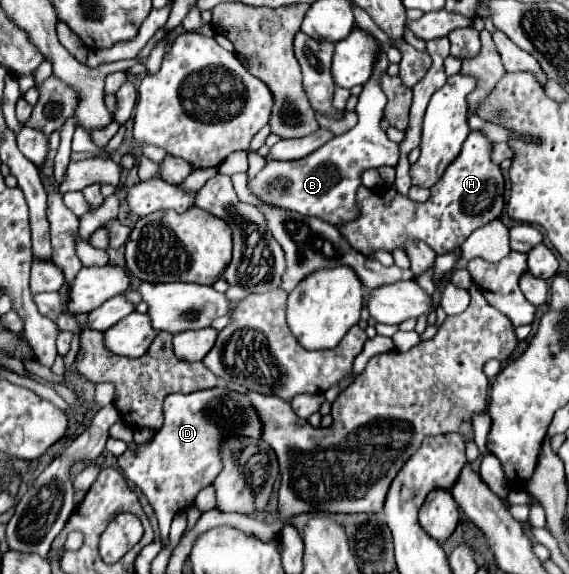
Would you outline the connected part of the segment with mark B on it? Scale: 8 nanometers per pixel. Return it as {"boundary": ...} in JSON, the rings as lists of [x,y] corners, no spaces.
{"boundary":[[[379,47],[373,73],[369,81],[363,85],[363,91],[355,107],[359,121],[351,131],[333,137],[331,141],[321,145],[315,153],[309,153],[303,159],[297,161],[267,159],[265,167],[247,181],[249,193],[261,205],[289,209],[305,217],[317,217],[335,227],[353,221],[353,217],[359,217],[357,189],[361,187],[363,171],[377,169],[383,165],[397,165],[399,159],[397,143],[389,141],[389,137],[381,129],[383,109],[387,103],[387,97],[381,89],[381,75],[387,71],[387,67],[389,67],[387,53],[383,47]]]}

